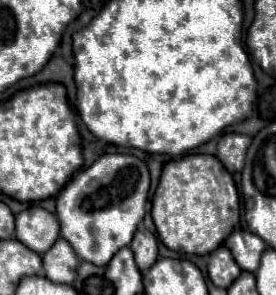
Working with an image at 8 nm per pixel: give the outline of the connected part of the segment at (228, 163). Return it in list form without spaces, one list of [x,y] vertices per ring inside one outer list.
[[[225,133],[219,139],[217,145],[217,159],[225,165],[227,171],[235,173],[243,169],[245,163],[245,151],[251,143],[249,135],[239,135],[239,133]]]

